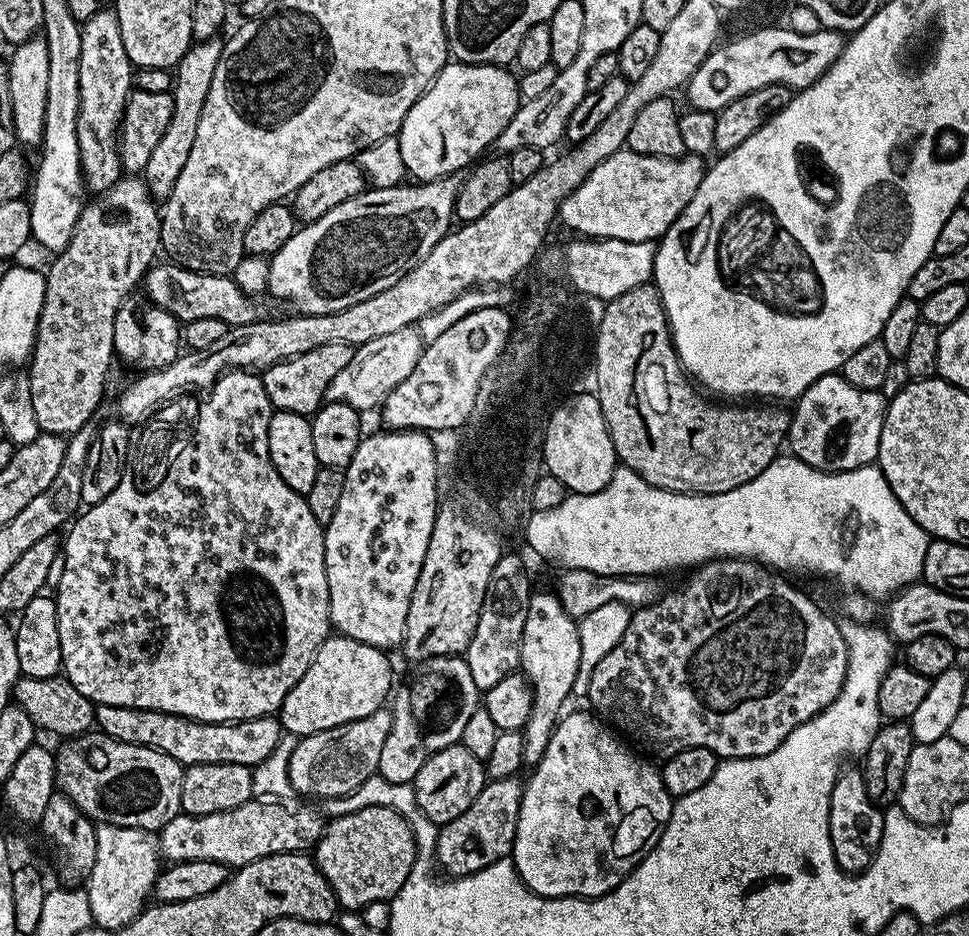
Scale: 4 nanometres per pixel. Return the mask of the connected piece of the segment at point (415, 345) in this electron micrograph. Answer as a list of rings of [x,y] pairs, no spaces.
[[[415,327],[394,330],[394,334],[382,334],[382,338],[374,338],[370,342],[359,345],[353,351],[350,363],[330,382],[327,399],[331,402],[342,402],[346,406],[354,406],[356,411],[367,414],[371,408],[379,409],[384,399],[410,375],[410,370],[418,366],[418,358],[424,352],[425,341]]]

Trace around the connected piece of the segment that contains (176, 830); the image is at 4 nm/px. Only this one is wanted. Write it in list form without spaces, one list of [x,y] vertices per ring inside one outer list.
[[[253,798],[248,800],[242,806],[234,806],[234,810],[222,810],[218,814],[206,814],[205,816],[185,816],[183,814],[174,817],[170,822],[166,822],[166,826],[161,828],[158,833],[158,848],[162,853],[163,859],[168,862],[198,862],[205,860],[206,862],[218,862],[229,866],[239,866],[241,864],[249,864],[258,858],[266,858],[270,854],[282,854],[283,852],[308,852],[315,849],[316,843],[319,842],[321,834],[326,827],[326,820],[323,815],[319,816],[312,808],[307,808],[304,804],[284,804],[288,802],[277,802],[272,798]]]

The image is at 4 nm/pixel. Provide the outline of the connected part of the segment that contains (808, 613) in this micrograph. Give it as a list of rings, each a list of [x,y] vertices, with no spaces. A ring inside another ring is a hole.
[[[717,558],[701,563],[692,573],[693,576],[685,584],[678,585],[673,592],[665,591],[659,600],[633,611],[630,626],[626,626],[626,634],[622,634],[618,646],[614,646],[614,650],[610,650],[610,654],[606,654],[606,658],[602,658],[598,666],[594,666],[590,690],[586,697],[587,703],[593,704],[591,707],[597,717],[606,718],[607,723],[623,733],[629,741],[640,740],[642,747],[653,752],[653,757],[681,752],[683,748],[705,748],[717,758],[733,760],[740,760],[744,756],[770,754],[770,750],[782,746],[790,730],[802,726],[802,722],[823,712],[825,706],[832,703],[840,687],[844,685],[848,651],[841,625],[836,625],[806,593],[799,592],[790,581],[775,576],[780,574],[755,560]]]

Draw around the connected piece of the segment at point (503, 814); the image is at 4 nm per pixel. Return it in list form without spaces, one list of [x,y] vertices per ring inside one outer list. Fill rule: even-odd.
[[[516,776],[488,780],[474,802],[458,818],[437,831],[434,860],[441,873],[452,878],[472,876],[494,862],[511,857],[514,834],[518,830],[518,810],[524,793],[524,784],[518,781]]]

